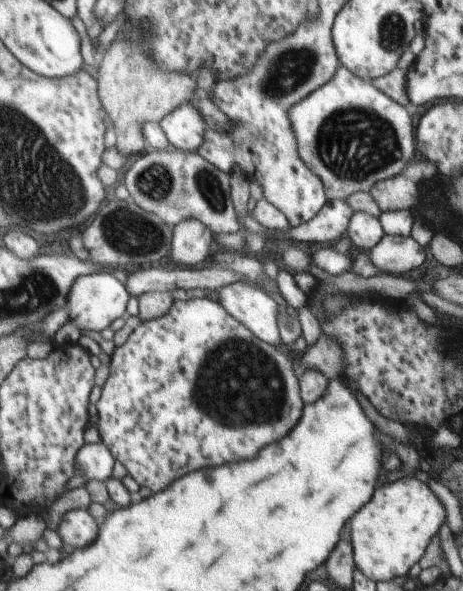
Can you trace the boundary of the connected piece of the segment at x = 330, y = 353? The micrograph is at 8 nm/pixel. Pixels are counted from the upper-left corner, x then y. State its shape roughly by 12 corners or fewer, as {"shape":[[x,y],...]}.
{"shape":[[333,338],[310,340],[301,370],[343,379],[344,353]]}

